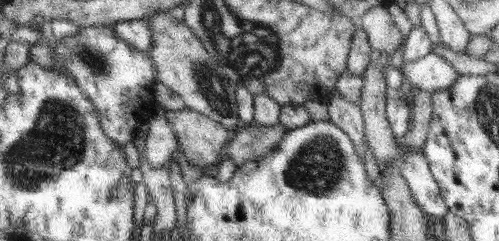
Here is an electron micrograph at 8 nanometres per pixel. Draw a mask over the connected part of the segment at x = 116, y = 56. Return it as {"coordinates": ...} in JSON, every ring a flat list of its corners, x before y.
{"coordinates":[[109,24,85,27,76,36,66,36,51,47,54,53,51,70,75,80,98,109,105,133,123,149,135,138,137,124,147,122,160,107,153,96,158,73,148,52,129,45]]}

